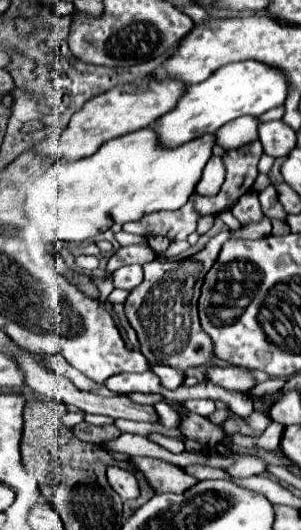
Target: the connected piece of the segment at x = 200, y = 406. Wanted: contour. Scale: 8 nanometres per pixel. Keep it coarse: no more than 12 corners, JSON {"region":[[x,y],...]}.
{"region":[[213,400],[181,402],[187,410],[209,416],[215,412]]}

